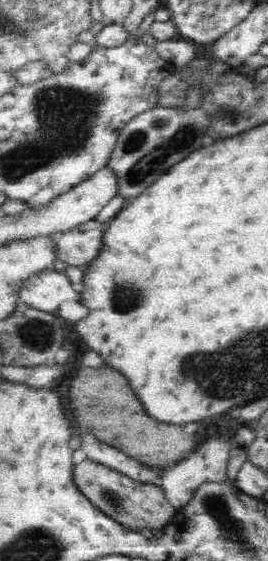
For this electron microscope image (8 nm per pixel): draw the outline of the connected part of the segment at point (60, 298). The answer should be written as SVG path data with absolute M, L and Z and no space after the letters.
M44 269L34 277L29 277L20 290L21 302L38 310L55 313L66 301L81 302L82 294L74 290L66 274Z

